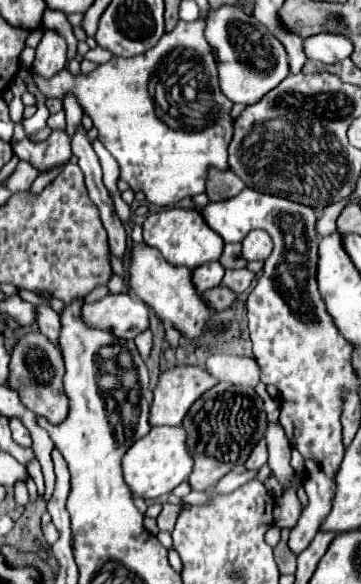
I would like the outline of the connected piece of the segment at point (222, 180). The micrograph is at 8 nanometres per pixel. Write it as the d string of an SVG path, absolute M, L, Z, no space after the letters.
M214 169L210 173L206 193L208 193L210 201L224 201L224 199L240 193L244 187L246 187L244 181L236 173L232 173L232 171L222 173L222 171L216 171Z

